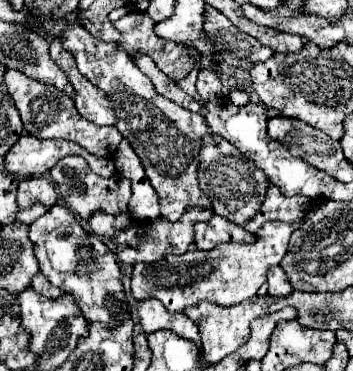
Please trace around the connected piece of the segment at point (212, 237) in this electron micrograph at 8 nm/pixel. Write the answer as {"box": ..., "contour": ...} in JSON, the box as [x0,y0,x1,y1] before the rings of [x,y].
{"box":[194,214,256,250],"contour":[[[214,214],[208,222],[198,222],[196,224],[196,240],[194,244],[202,250],[212,250],[214,246],[222,242],[254,242],[256,236],[248,234],[242,226],[236,226],[228,222],[226,218],[220,218]]]}

